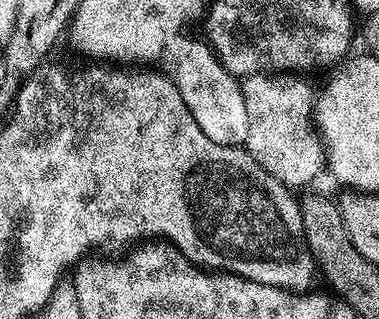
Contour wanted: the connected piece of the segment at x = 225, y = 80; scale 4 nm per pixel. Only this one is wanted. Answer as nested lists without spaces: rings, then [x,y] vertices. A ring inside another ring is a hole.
[[[177,27],[173,35],[165,35],[165,39],[161,39],[161,51],[153,55],[151,65],[167,65],[165,73],[179,89],[199,129],[211,141],[228,147],[244,146],[250,133],[250,121],[247,118],[240,80],[230,74],[208,42],[198,39]]]

